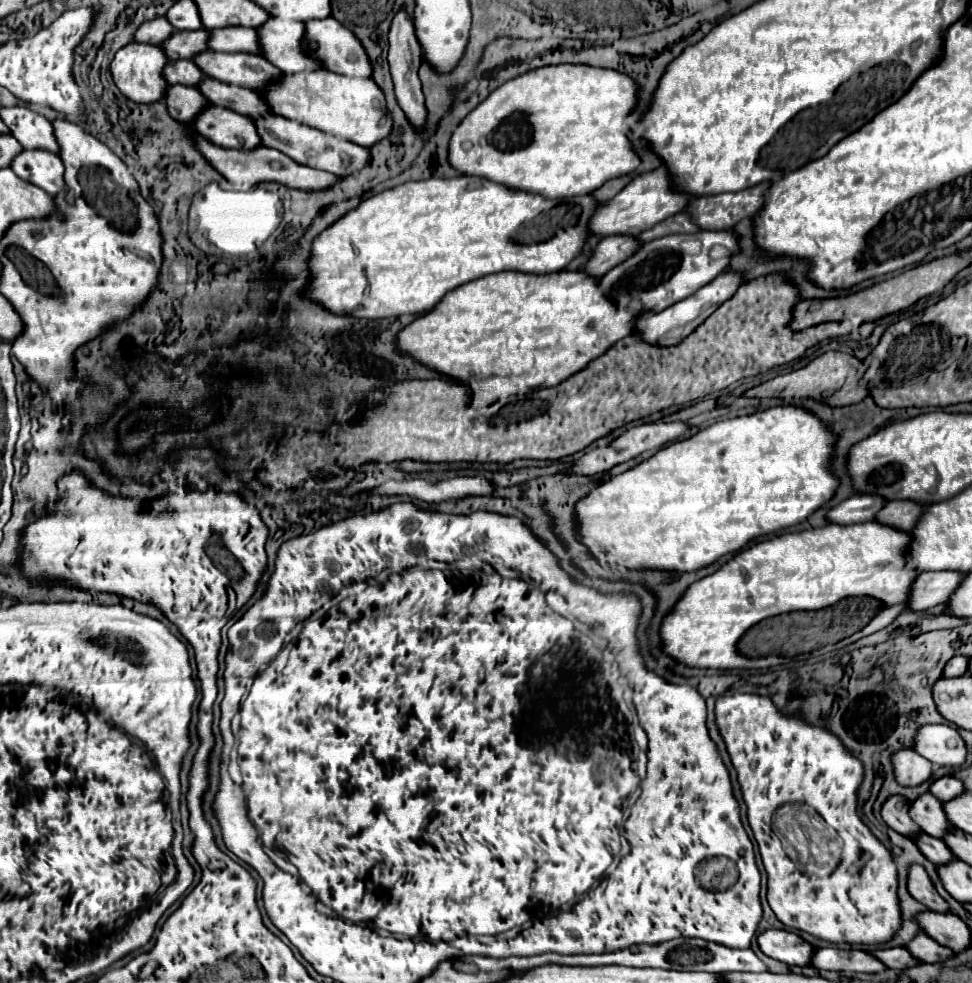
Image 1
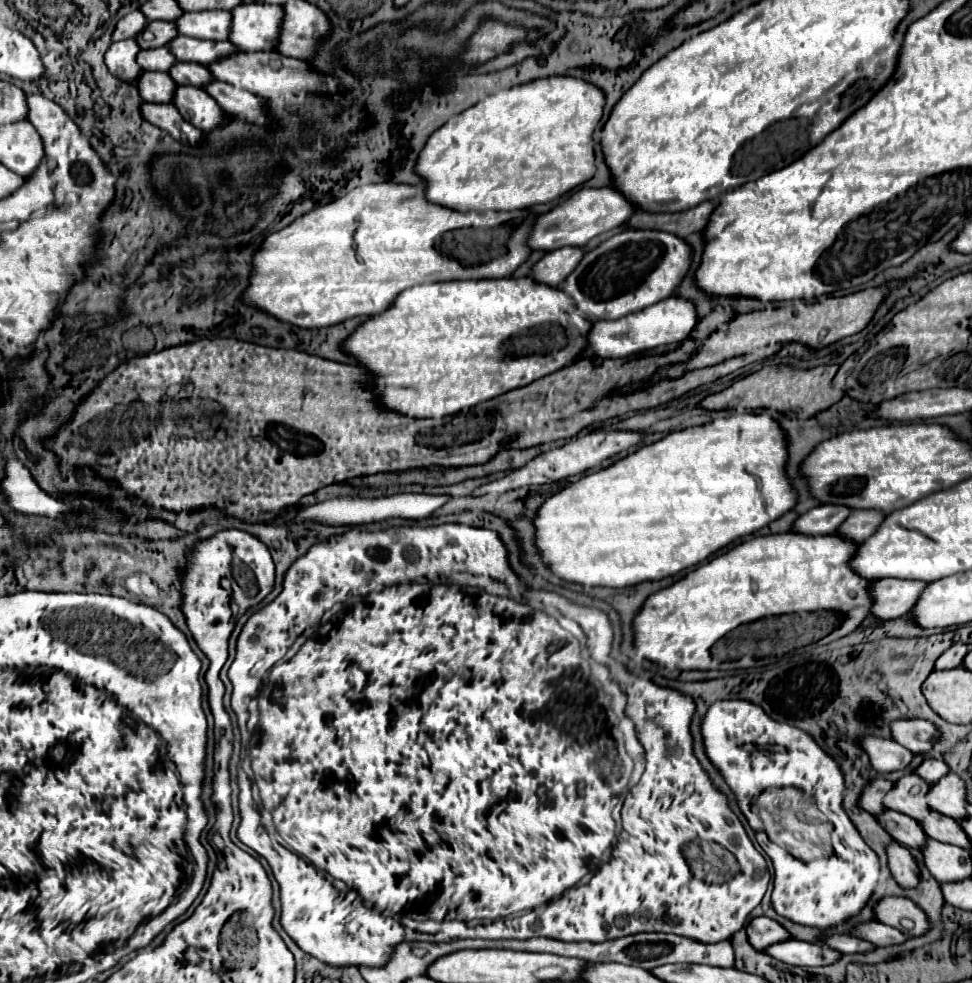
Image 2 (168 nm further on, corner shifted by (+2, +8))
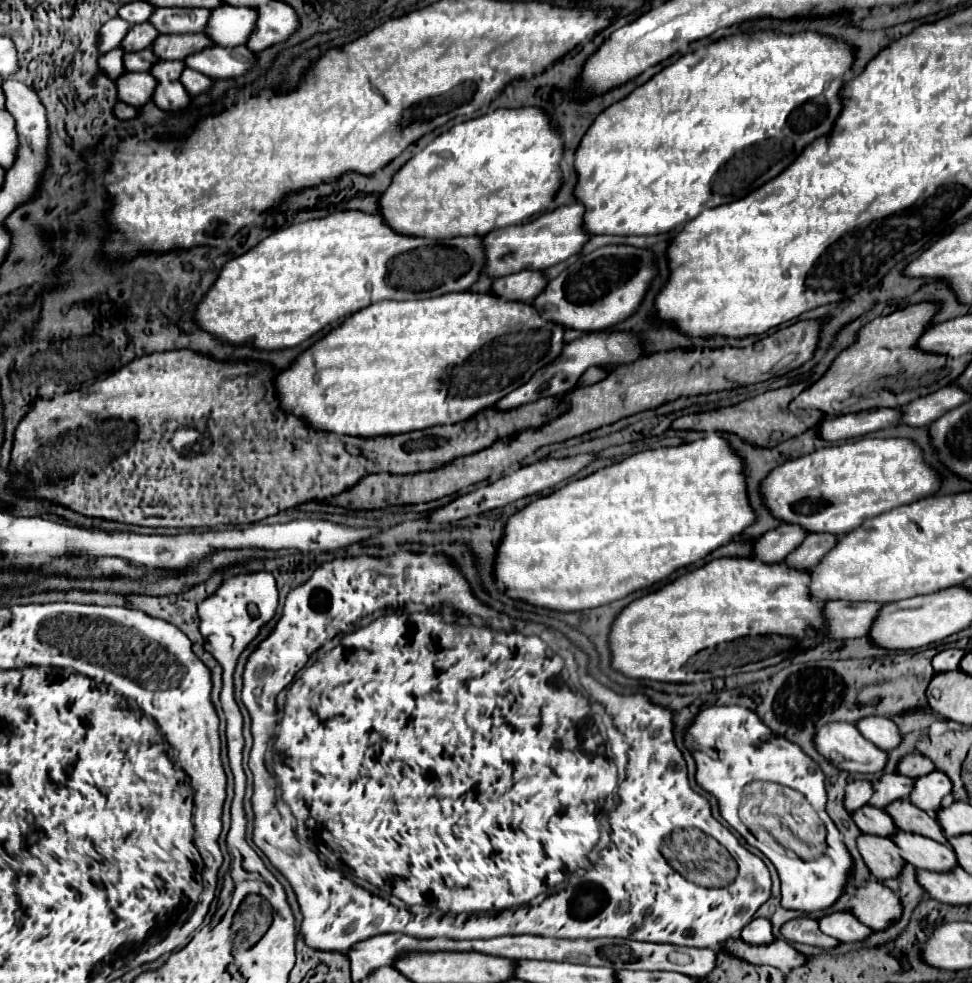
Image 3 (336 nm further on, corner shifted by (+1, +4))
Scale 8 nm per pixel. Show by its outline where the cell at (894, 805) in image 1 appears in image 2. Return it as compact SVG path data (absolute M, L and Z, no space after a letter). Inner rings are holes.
M874 778L874 780L870 780L868 786L866 786L866 790L862 792L862 798L860 798L862 810L866 810L866 812L870 812L874 816L880 814L884 810L882 800L884 800L884 796L886 796L886 792L890 788L892 788L892 782L888 782L886 778Z

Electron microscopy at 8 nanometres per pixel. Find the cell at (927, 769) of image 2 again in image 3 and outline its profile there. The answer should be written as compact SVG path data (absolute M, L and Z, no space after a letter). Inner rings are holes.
M909 754L905 756L901 762L899 762L899 774L903 776L909 776L913 780L921 778L921 776L927 776L935 770L933 762L929 758L923 758L923 754Z

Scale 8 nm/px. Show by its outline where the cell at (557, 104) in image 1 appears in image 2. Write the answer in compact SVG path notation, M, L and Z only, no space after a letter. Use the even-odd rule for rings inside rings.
M568 76L540 78L486 96L476 106L450 118L428 138L414 166L426 186L424 198L458 212L506 212L556 200L594 176L592 128L602 116L602 104L604 92L600 88Z

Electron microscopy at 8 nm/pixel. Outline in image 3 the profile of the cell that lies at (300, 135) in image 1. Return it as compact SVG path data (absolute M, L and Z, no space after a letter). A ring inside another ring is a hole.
M191 68L183 70L181 84L185 86L185 90L191 96L199 96L199 94L203 94L203 92L207 92L207 90L213 88L213 80L209 76L205 76L205 74L197 72L197 70L191 70Z

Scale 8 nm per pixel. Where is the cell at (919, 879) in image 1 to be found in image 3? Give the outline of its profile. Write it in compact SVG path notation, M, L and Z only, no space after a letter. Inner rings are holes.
M861 834L857 848L877 880L897 878L901 874L903 866L907 864L905 858L901 856L899 846L889 838Z

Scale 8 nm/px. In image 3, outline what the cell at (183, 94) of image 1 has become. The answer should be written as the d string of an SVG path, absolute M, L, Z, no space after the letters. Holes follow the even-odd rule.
M125 72L123 78L119 78L115 84L119 90L119 98L137 108L143 108L147 102L151 102L157 88L157 80L151 74L135 72Z

